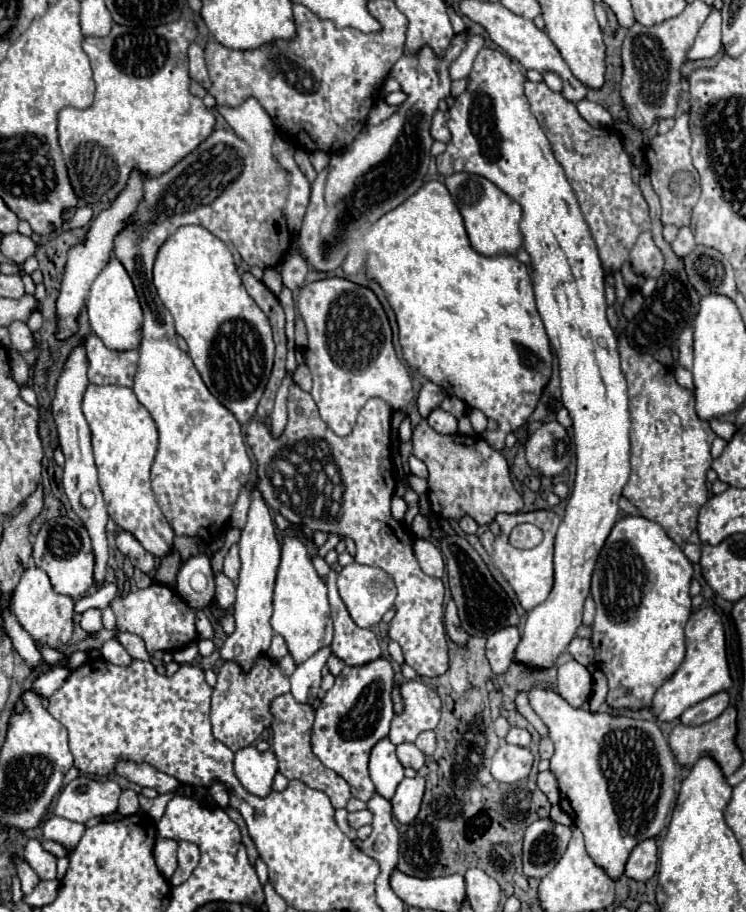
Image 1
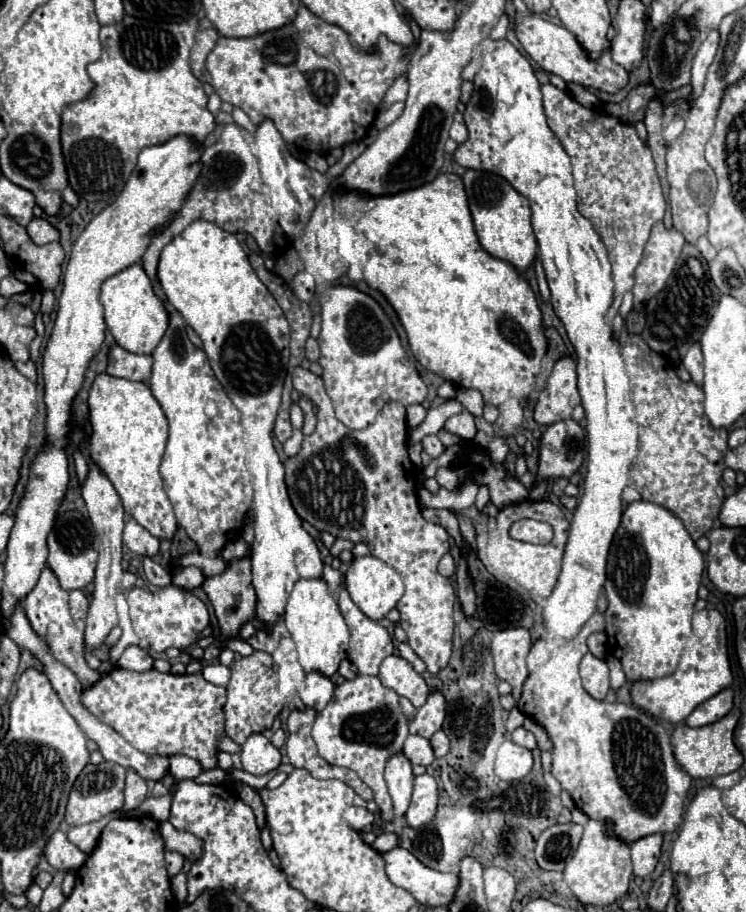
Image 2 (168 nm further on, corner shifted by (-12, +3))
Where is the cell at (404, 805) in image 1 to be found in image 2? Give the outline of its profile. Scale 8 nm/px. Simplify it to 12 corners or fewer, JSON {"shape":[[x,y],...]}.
{"shape":[[415,777],[413,799],[405,813],[411,827],[435,817],[437,781]]}

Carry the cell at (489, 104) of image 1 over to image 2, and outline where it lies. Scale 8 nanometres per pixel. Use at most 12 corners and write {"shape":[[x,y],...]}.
{"shape":[[485,39],[453,159],[531,203],[577,355],[587,477],[543,623],[597,609],[637,419],[607,247],[531,63]]}

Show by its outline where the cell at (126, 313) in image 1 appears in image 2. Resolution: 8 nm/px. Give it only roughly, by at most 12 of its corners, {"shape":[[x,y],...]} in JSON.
{"shape":[[139,263],[105,279],[101,303],[115,341],[151,353],[167,311]]}

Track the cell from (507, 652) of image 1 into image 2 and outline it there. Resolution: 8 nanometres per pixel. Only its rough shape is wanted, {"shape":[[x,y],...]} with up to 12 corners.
{"shape":[[527,629],[493,635],[491,655],[499,679],[513,687],[519,703],[531,649]]}

